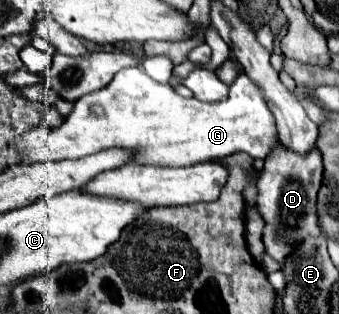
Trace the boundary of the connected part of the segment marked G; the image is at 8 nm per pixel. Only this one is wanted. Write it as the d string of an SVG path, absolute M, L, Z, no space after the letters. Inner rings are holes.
M130 67L122 69L114 81L111 81L104 89L88 93L86 97L80 97L78 103L74 103L72 113L64 119L64 123L52 131L52 129L32 129L30 133L24 133L18 137L18 151L22 153L22 163L36 163L36 161L60 161L60 159L80 159L92 153L98 153L108 147L128 147L128 149L142 149L142 157L138 157L136 165L194 165L196 161L218 161L234 153L248 153L252 159L266 159L274 147L280 145L276 119L272 111L266 105L266 99L260 91L260 87L248 79L246 75L240 75L230 93L228 99L216 101L216 103L204 103L194 97L186 99L174 93L174 89L168 83L158 83L150 79L144 73L144 67Z

